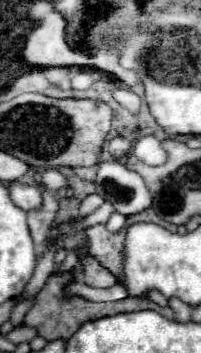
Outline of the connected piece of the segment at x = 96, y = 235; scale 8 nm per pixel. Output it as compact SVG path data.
M105 226L87 228L89 254L97 258L109 272L123 280L123 248L125 248L125 228L119 232L109 232Z

